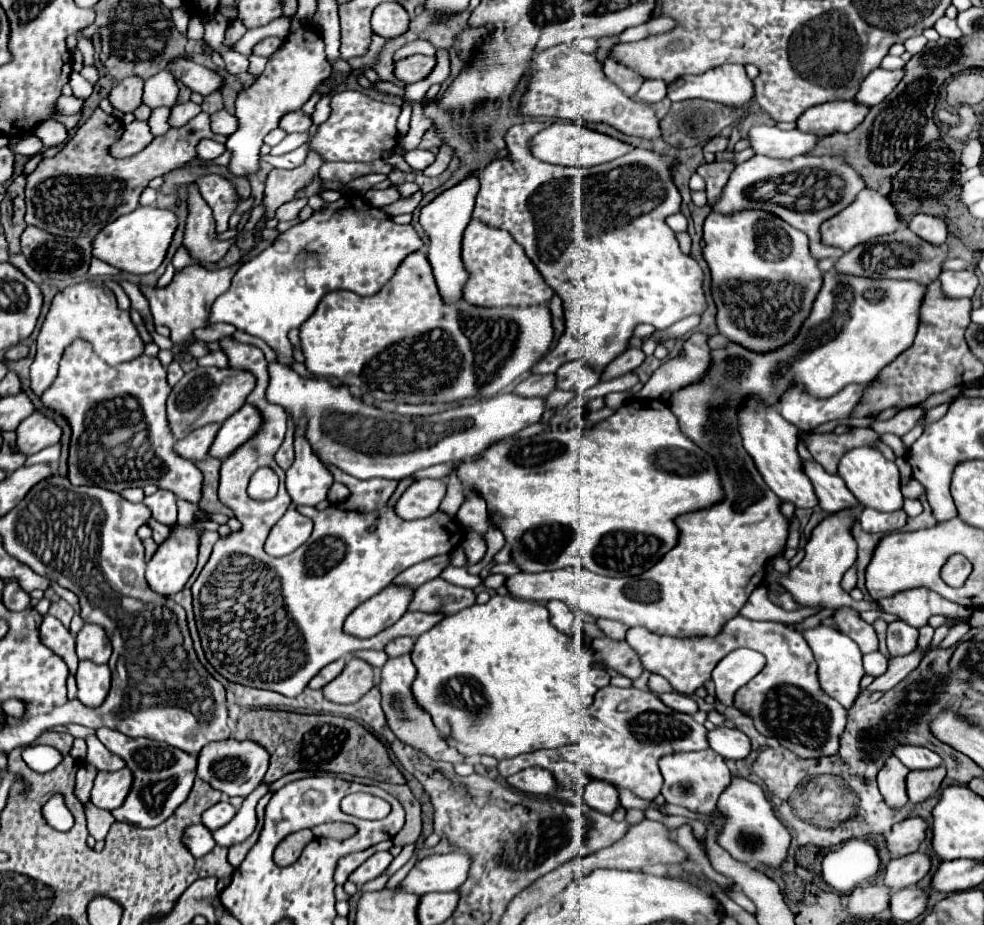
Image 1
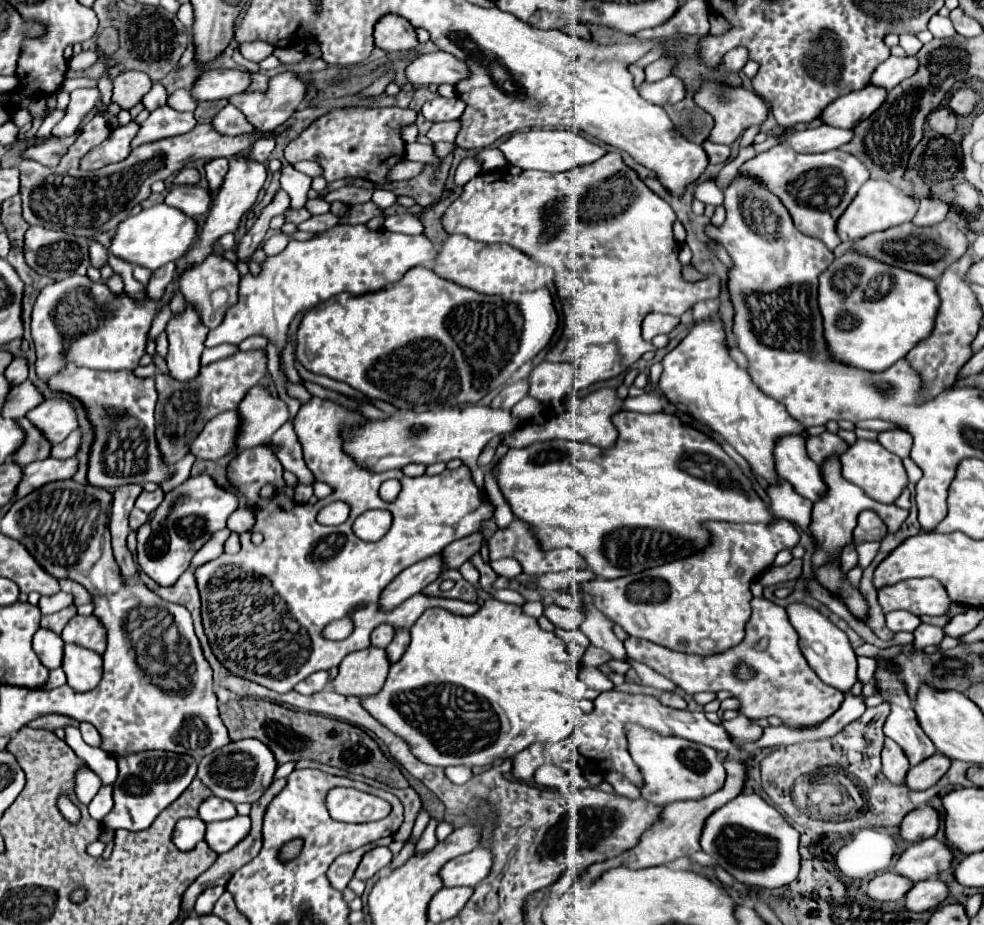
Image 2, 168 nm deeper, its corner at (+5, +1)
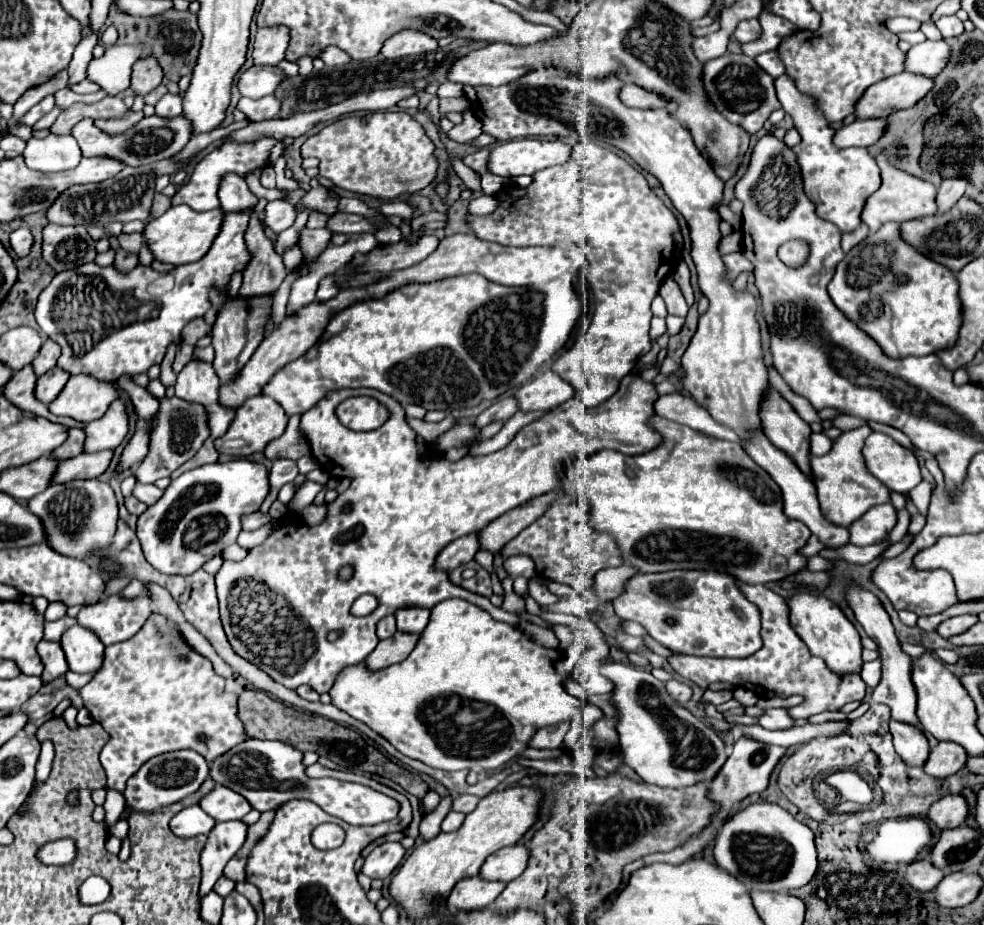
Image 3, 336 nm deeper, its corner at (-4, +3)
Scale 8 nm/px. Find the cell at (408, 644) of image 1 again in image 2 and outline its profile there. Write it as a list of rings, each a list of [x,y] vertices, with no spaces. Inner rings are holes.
[[[381,624],[373,630],[371,634],[371,646],[377,646],[377,648],[387,648],[389,642],[393,638],[393,628],[389,624]]]

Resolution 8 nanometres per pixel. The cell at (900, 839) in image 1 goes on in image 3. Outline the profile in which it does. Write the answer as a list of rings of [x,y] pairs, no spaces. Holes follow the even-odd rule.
[[[960,794],[940,798],[936,804],[932,804],[932,808],[926,814],[928,822],[940,830],[960,826],[966,816],[968,816],[968,804]]]

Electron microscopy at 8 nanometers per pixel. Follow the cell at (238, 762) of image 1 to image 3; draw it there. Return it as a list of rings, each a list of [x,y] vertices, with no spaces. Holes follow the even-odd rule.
[[[248,738],[236,748],[228,750],[224,756],[218,756],[210,764],[210,778],[226,788],[232,788],[240,796],[244,796],[252,808],[266,812],[272,808],[282,806],[294,798],[306,798],[318,804],[324,812],[348,822],[348,824],[380,824],[398,816],[400,804],[394,798],[388,798],[382,792],[376,792],[368,786],[340,782],[334,778],[320,778],[312,780],[304,774],[302,754],[284,742],[270,742],[270,740],[256,740]]]

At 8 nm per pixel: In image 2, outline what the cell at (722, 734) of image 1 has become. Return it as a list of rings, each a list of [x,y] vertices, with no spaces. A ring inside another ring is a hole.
[[[739,714],[737,718],[733,718],[729,722],[723,722],[723,726],[727,726],[727,732],[731,732],[733,740],[739,742],[739,744],[755,742],[763,734],[763,728],[757,722],[753,722],[747,716],[743,716],[743,714]]]

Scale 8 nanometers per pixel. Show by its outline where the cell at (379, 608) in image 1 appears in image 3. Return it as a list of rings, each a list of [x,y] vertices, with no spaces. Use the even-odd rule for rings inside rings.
[[[476,534],[462,536],[462,538],[450,542],[438,554],[434,568],[440,570],[440,572],[452,572],[452,568],[458,568],[458,566],[468,564],[474,558],[476,552],[478,552],[478,538],[476,538]]]

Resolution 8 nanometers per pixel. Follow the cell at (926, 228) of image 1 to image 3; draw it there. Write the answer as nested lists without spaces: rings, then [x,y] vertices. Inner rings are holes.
[[[964,178],[942,180],[942,186],[938,188],[938,196],[936,196],[936,204],[938,204],[938,212],[936,214],[948,212],[964,196],[966,186],[968,186],[968,182]]]

